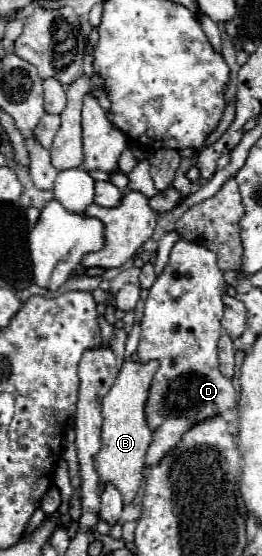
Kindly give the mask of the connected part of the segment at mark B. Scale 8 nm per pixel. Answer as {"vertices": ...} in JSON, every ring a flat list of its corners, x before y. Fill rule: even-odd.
{"vertices":[[135,323,127,336,123,368,113,388,103,400,101,412,103,412,105,422,103,422,103,432,101,432,101,450,95,456,95,468,101,476,101,484,107,484,107,482,115,484,123,496,123,504,129,504,141,486,141,478,145,470,145,454,147,454,149,444,153,442,153,432,147,426,147,418,145,418,145,406,147,406,153,374,157,372,159,364,157,360,141,364,131,359,131,347,139,343,140,334,141,325]]}

